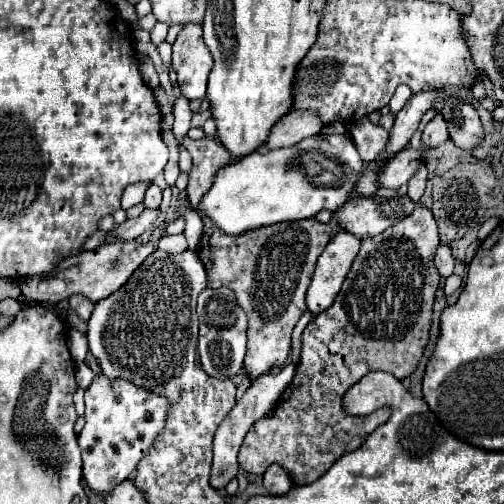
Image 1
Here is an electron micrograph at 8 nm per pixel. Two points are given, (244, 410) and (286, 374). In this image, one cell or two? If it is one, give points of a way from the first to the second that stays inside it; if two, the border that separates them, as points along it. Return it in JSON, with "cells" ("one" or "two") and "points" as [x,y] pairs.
{"cells":"one","points":[[253,415]]}

